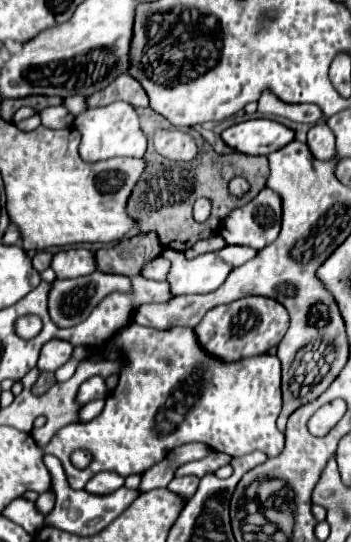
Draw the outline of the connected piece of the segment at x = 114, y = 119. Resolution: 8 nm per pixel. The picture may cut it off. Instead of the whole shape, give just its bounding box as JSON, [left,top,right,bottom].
[74,101,146,161]

